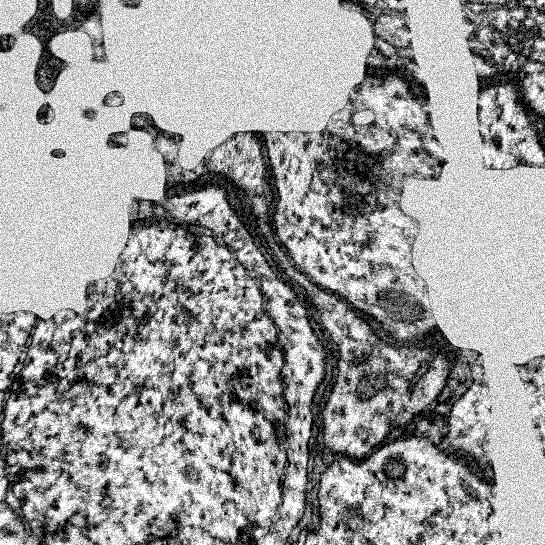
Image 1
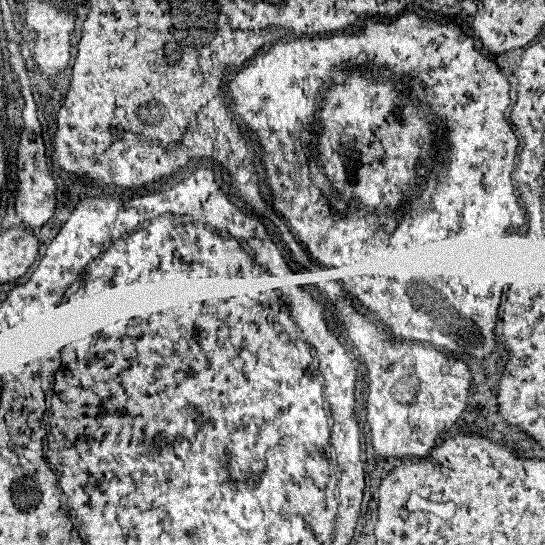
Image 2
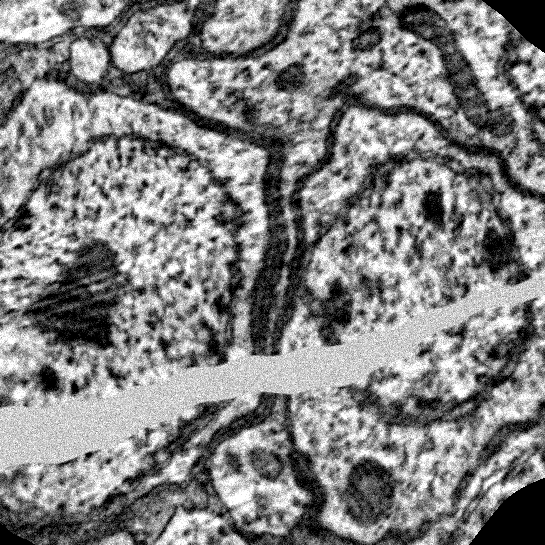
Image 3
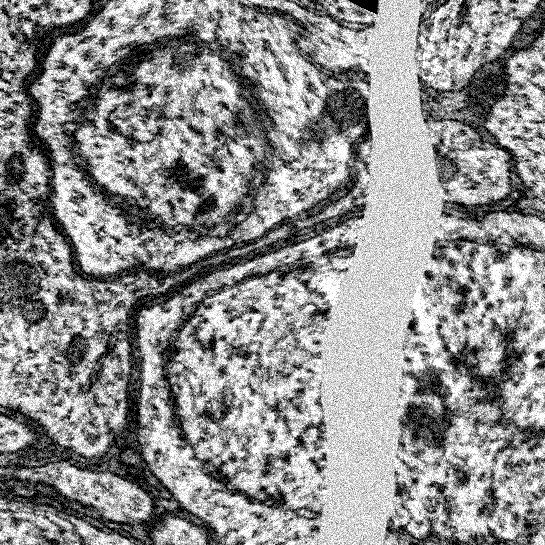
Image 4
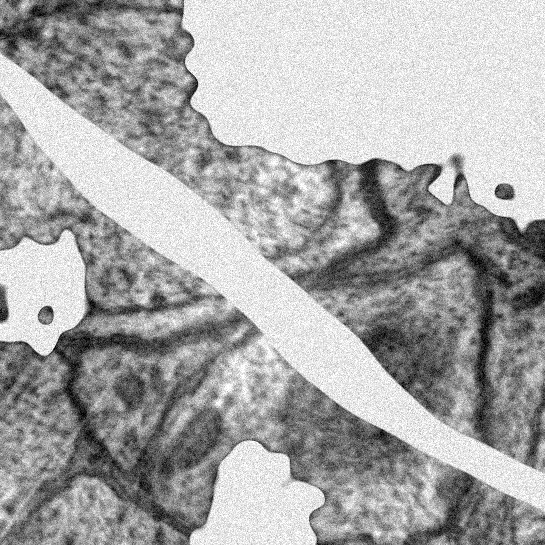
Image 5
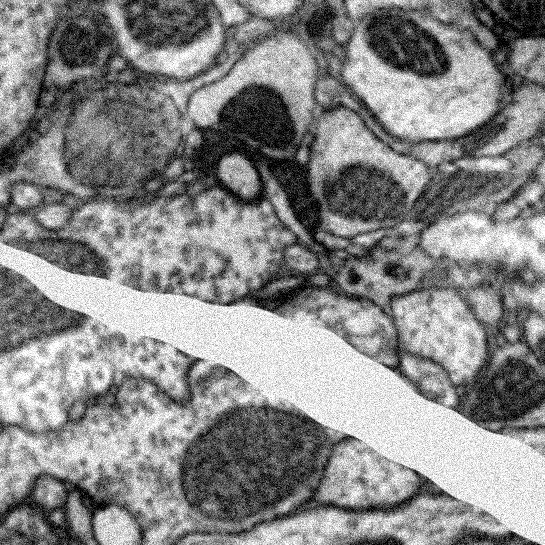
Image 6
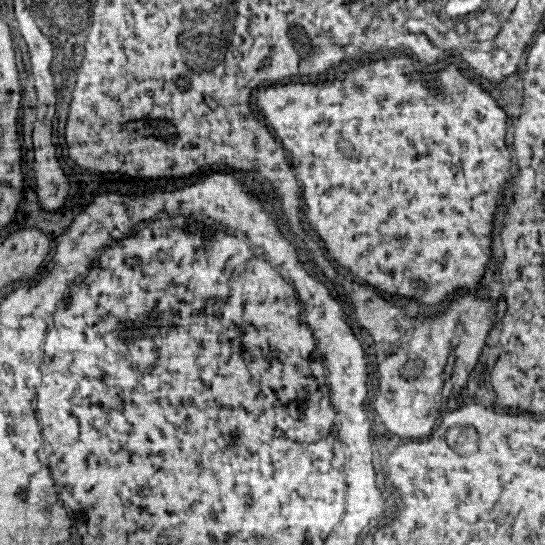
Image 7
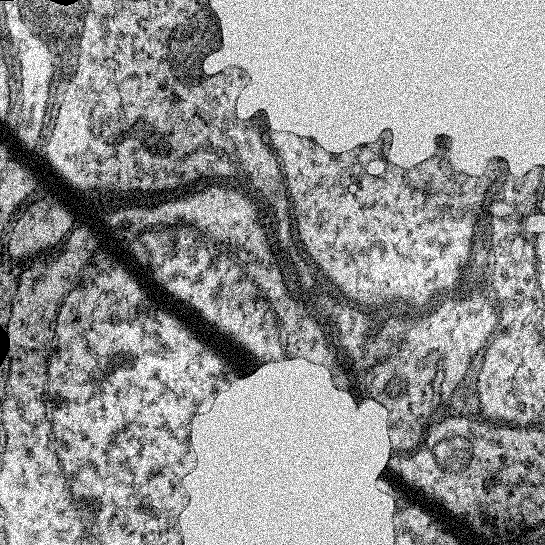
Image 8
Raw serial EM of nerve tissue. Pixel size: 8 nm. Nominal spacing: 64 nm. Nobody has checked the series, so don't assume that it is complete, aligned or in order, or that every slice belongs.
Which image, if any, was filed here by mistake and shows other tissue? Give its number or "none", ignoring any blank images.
6

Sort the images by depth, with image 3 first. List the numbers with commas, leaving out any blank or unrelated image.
3, 4, 2, 5, 1, 7, 8

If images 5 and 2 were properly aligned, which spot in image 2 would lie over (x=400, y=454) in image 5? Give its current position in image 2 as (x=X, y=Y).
(x=409, y=94)

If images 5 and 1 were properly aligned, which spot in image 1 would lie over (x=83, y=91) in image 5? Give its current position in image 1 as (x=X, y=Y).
(x=100, y=467)

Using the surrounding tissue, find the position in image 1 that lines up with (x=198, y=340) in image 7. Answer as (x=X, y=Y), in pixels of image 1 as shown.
(x=169, y=321)

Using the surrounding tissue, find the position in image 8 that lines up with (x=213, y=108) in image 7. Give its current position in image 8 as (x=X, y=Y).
(x=203, y=119)

